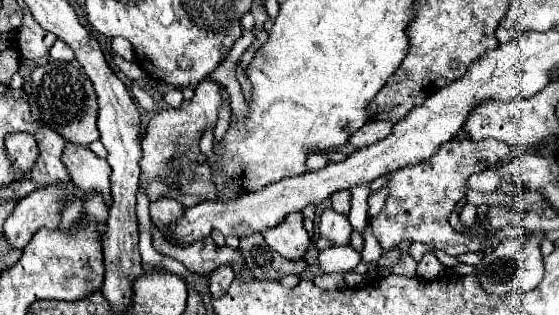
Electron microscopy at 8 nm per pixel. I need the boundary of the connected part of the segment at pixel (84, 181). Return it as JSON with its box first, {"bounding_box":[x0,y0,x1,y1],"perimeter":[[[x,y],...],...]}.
{"bounding_box":[63,144,113,206],"perimeter":[[[67,144],[67,150],[63,152],[63,162],[71,174],[71,182],[85,194],[99,194],[105,202],[105,206],[113,204],[111,190],[109,190],[109,176],[111,166],[107,160],[93,154],[89,148],[83,148],[79,144]]]}

